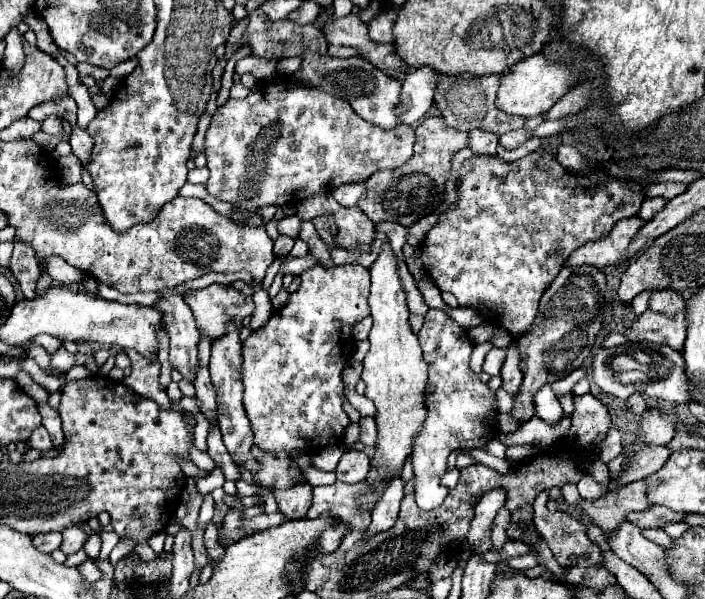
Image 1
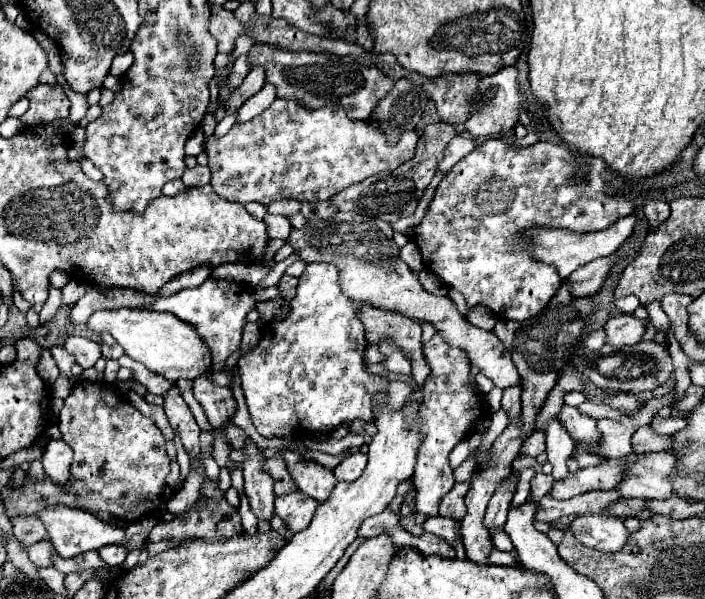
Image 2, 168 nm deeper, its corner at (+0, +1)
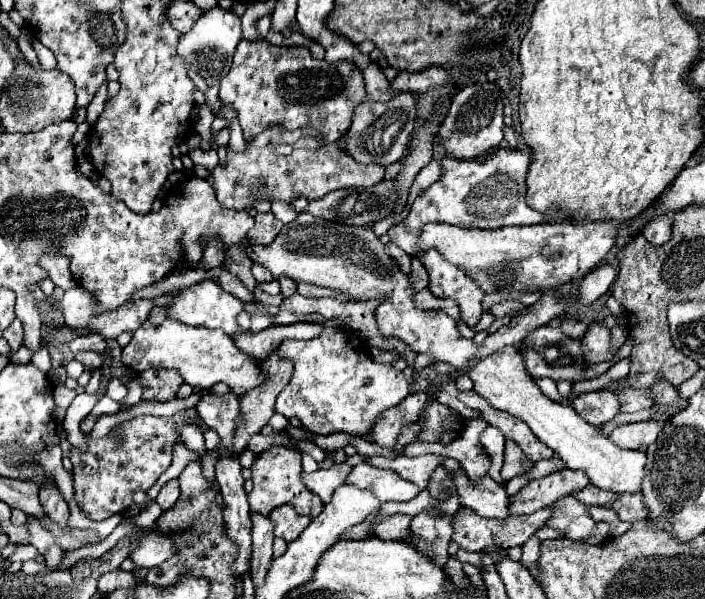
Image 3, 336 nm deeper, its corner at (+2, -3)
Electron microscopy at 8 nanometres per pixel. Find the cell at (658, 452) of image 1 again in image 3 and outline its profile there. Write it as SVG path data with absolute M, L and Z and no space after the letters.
M558 471L550 473L542 479L530 481L524 489L520 489L516 495L510 497L510 511L514 515L528 515L542 507L548 507L556 503L558 499L572 495L578 489L584 489L590 485L590 479L582 471Z

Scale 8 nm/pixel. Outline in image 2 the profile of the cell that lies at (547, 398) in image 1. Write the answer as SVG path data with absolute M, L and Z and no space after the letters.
M552 419L546 429L546 453L548 461L554 467L552 471L554 479L564 479L568 475L566 461L572 455L572 451L574 451L574 441L568 437L564 427L556 419Z

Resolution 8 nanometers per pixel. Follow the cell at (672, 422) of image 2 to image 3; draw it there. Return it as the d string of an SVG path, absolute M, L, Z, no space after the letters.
M646 421L646 423L628 423L610 433L614 443L624 449L636 449L640 445L650 445L656 441L658 433L662 431L664 423L660 421Z

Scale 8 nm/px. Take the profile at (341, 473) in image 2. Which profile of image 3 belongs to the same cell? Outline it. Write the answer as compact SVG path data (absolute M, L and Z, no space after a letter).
M360 463L360 465L352 467L352 471L344 483L376 491L376 497L380 501L410 501L420 493L420 489L416 485L400 479L398 473L386 471L386 469L376 469L370 463Z

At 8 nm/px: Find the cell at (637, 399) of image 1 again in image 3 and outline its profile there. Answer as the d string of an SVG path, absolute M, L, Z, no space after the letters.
M592 391L582 393L578 399L572 401L572 407L578 411L582 419L586 419L590 425L604 425L614 415L620 413L620 401L616 393L612 391Z

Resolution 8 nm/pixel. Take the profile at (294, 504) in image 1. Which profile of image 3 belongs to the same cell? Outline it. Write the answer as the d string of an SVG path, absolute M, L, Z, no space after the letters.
M286 503L286 505L280 505L276 507L272 513L270 513L270 519L274 521L276 529L274 529L274 535L276 537L282 537L284 541L294 541L308 525L310 525L310 517L306 515L298 515L296 509Z

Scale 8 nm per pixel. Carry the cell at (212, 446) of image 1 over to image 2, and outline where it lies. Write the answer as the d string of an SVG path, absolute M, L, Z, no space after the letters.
M240 493L240 517L242 517L242 525L244 525L244 533L248 537L254 537L258 533L258 517L252 513L250 505L248 505L248 497L244 493Z

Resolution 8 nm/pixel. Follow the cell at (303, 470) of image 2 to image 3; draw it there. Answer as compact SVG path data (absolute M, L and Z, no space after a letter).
M340 463L340 465L332 465L330 469L318 469L314 473L304 473L302 471L302 483L312 493L316 493L324 503L328 503L332 499L334 489L344 483L350 469L352 467L348 463Z

